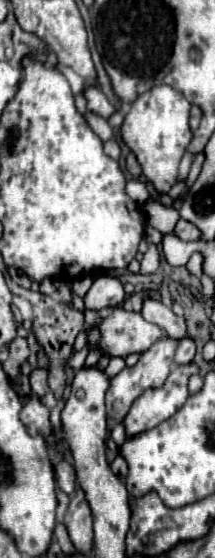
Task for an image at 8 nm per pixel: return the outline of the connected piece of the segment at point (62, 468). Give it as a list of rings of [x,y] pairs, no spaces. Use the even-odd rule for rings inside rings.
[[[60,460],[54,468],[54,474],[56,474],[56,484],[60,490],[64,490],[66,494],[72,494],[76,490],[76,474],[70,460]]]

